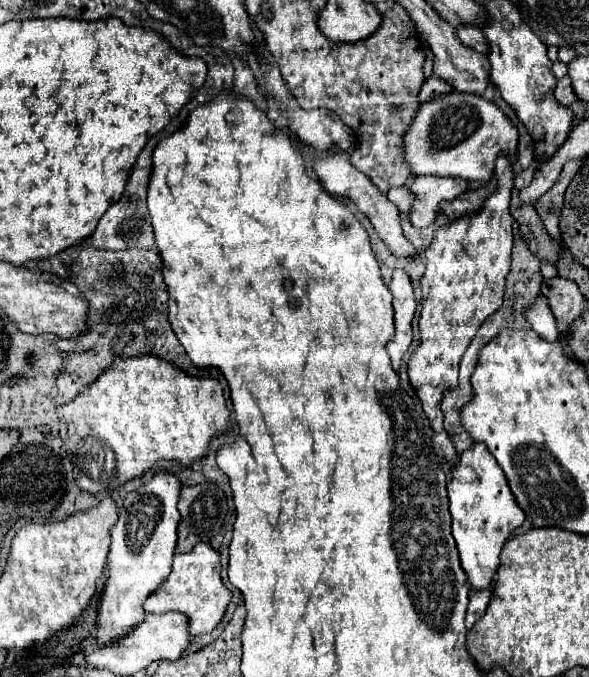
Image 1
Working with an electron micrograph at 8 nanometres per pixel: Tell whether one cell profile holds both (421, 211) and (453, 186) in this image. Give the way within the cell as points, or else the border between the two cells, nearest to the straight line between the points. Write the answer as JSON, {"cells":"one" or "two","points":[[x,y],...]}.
{"cells":"one","points":[[435,196]]}

